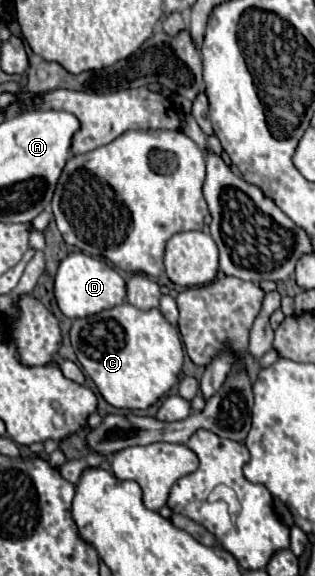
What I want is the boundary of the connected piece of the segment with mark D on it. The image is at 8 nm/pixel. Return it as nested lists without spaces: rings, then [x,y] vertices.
[[[70,253],[58,267],[54,281],[54,295],[60,311],[66,317],[80,319],[122,305],[126,301],[126,281],[108,263],[98,261],[86,253]]]

